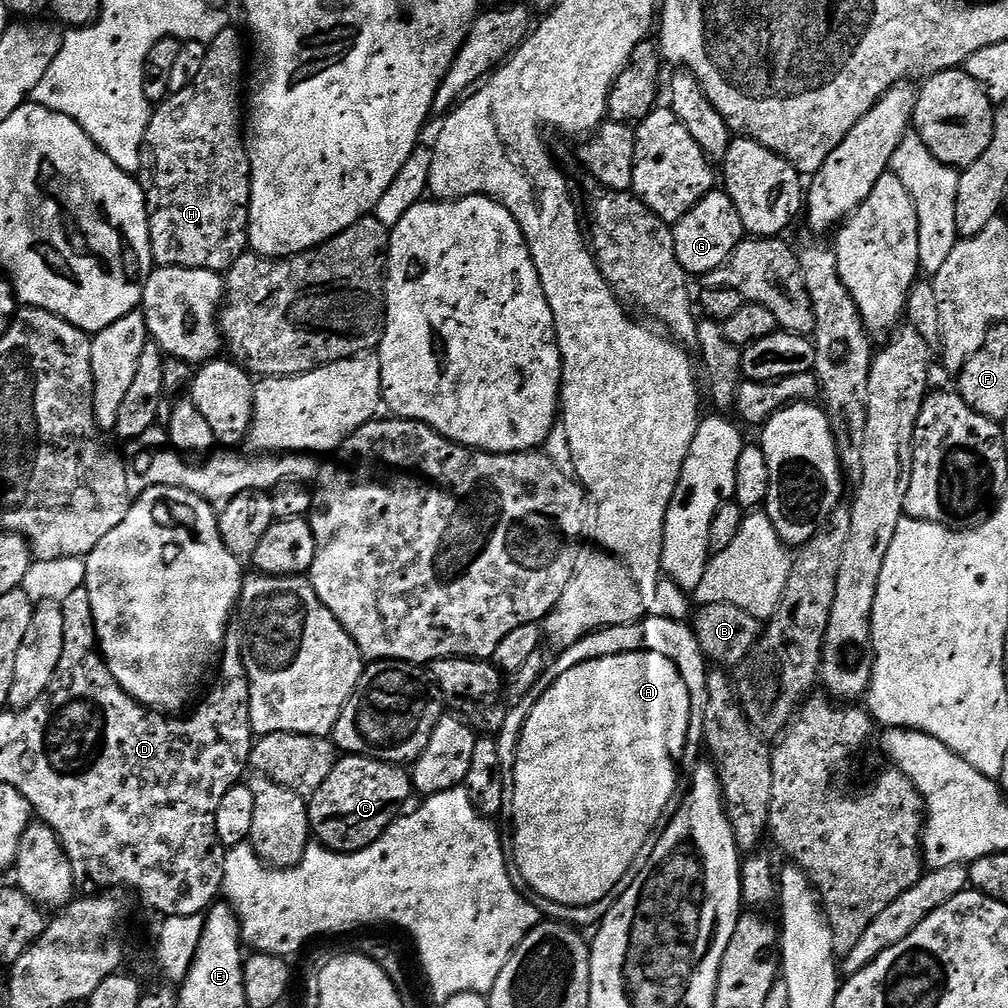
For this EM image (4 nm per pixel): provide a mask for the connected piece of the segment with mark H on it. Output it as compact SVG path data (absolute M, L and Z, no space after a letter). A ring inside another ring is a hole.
M225 26L222 34L218 34L208 45L206 62L202 62L202 70L198 70L198 78L194 78L180 92L174 92L153 111L152 121L144 135L140 147L140 171L138 179L140 188L148 203L148 229L150 230L150 246L152 259L162 268L201 268L211 272L227 273L232 261L245 255L248 248L248 207L250 206L250 190L252 189L252 171L248 161L248 149L242 135L242 96L240 100L240 83L244 80L244 44L232 26Z

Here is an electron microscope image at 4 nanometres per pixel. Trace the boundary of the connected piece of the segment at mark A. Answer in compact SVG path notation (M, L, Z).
M662 654L607 656L587 660L574 666L574 670L566 670L566 674L559 676L548 687L526 718L524 729L520 732L520 744L516 747L516 765L510 773L510 808L512 804L510 856L514 861L515 871L526 877L531 891L542 894L542 898L550 898L550 902L558 902L562 906L585 908L594 902L602 902L602 898L613 895L625 883L630 862L634 862L638 850L642 850L642 842L646 842L646 838L650 838L650 834L657 831L658 825L669 811L668 803L676 792L678 761L686 746L686 730L689 726L690 694L686 691L686 682L682 682L682 674L678 674L674 662L670 662L670 658L662 658Z

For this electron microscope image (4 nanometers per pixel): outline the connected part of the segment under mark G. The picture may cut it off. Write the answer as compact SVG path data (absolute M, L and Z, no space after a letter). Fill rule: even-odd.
M723 190L707 192L683 218L675 221L672 233L678 262L692 278L703 278L721 268L746 236L742 218L738 218L738 206Z

